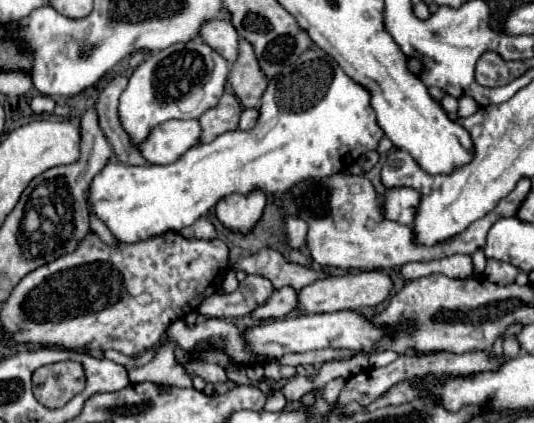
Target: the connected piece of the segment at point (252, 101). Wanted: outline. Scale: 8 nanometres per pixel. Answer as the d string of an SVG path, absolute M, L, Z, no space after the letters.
M240 40L238 44L238 58L230 68L228 84L244 108L256 108L260 104L260 98L268 86L268 78L260 70L254 48L248 44L248 40Z

